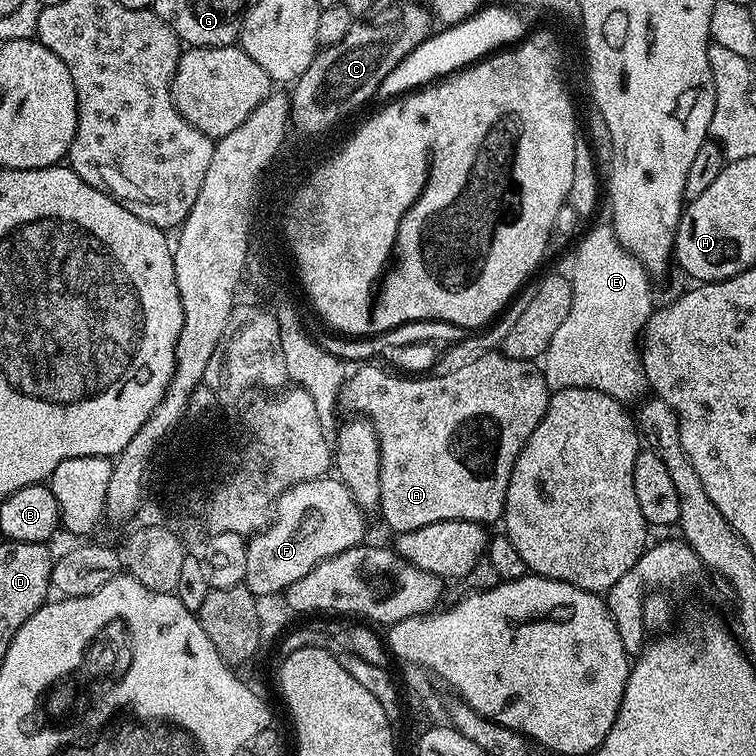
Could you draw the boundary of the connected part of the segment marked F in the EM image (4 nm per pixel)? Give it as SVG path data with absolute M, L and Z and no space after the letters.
M331 475L288 488L276 501L268 527L247 541L249 591L256 597L283 593L298 578L310 574L314 566L326 562L326 558L357 547L365 539L364 520L365 513L360 511L348 487Z

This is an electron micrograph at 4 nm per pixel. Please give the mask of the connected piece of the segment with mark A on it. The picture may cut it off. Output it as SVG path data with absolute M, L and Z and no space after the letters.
M500 350L477 355L475 358L469 359L468 364L462 366L460 370L454 370L444 375L430 376L431 374L428 374L423 378L409 378L404 374L385 371L383 372L376 364L362 365L357 372L355 369L347 377L339 397L339 403L343 410L345 408L348 414L359 414L361 417L367 418L376 428L380 447L380 477L382 478L379 515L384 516L385 522L393 528L393 533L396 534L418 530L422 526L430 526L430 522L446 522L447 520L478 522L485 526L492 526L495 520L497 523L504 514L504 499L510 482L510 474L514 470L514 462L518 458L526 438L530 438L530 434L534 434L534 426L538 426L538 422L542 422L542 418L546 414L550 389L548 383L544 381L543 371L533 361L510 358Z

